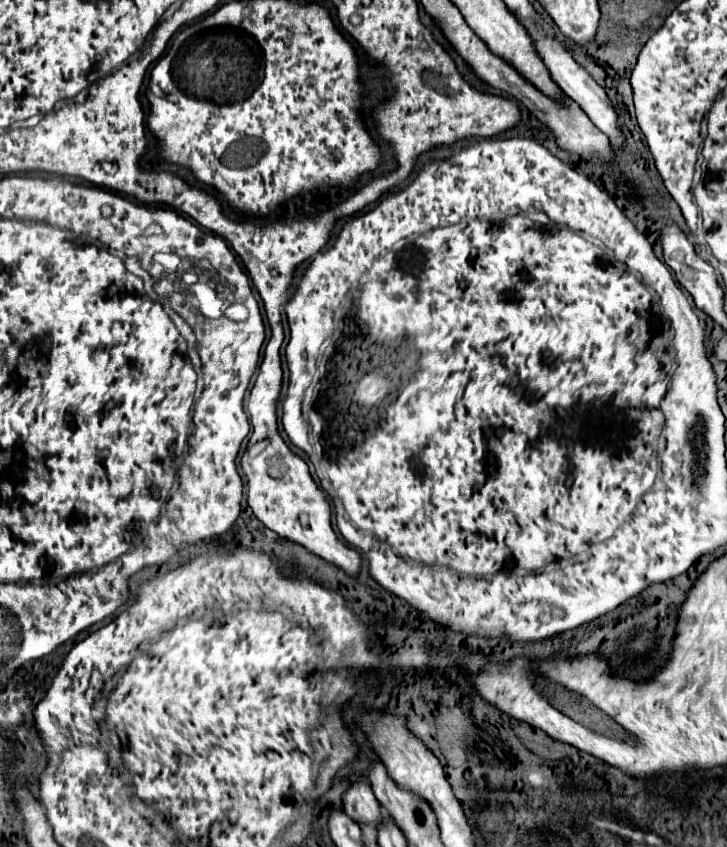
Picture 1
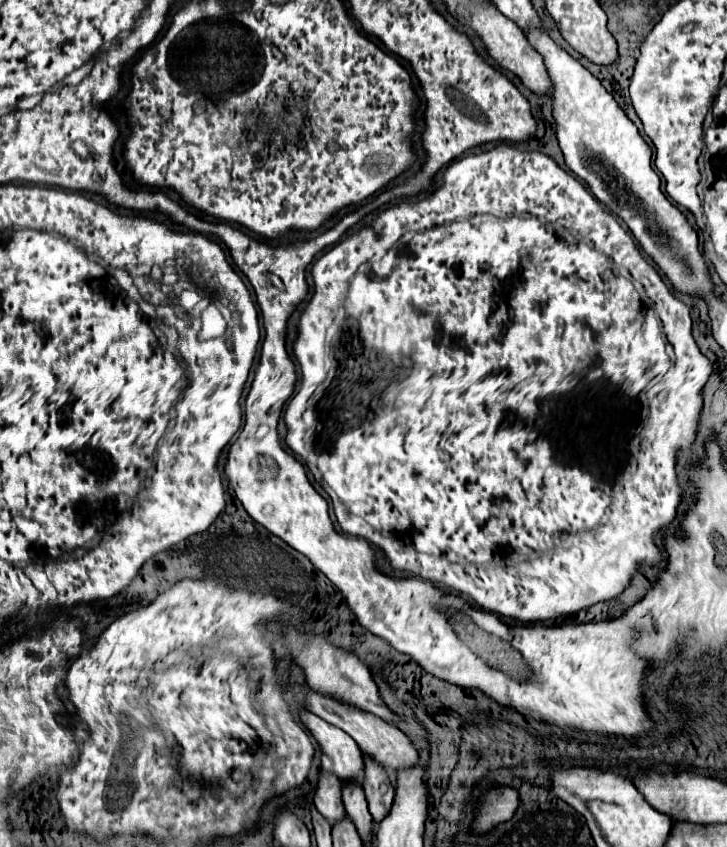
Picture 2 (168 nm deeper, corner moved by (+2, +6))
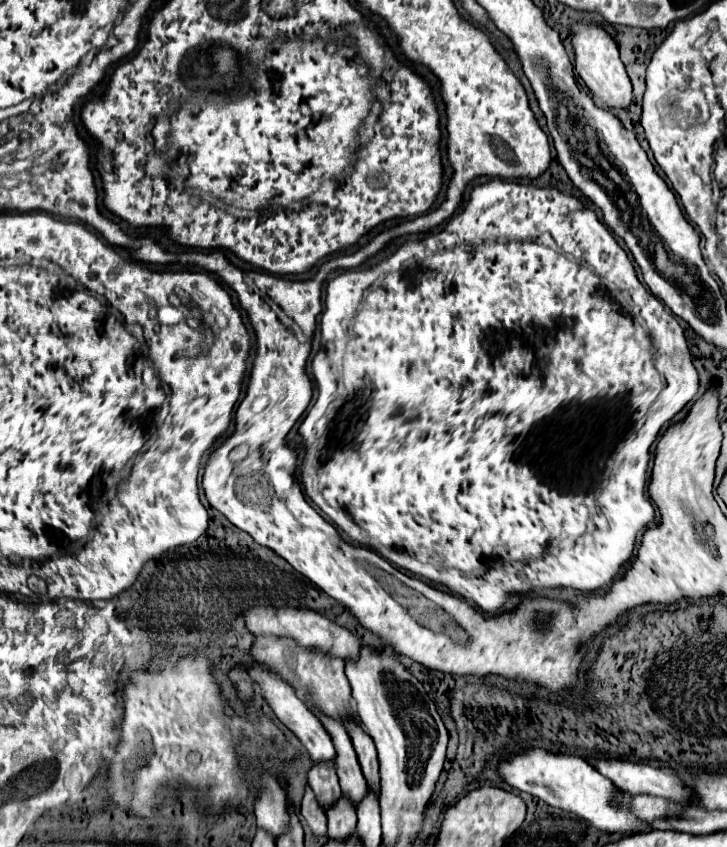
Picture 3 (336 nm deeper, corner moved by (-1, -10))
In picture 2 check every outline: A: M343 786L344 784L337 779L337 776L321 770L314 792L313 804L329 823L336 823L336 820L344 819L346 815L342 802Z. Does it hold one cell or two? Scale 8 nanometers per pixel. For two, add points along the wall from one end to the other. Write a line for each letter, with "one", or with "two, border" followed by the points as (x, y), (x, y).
A: one

